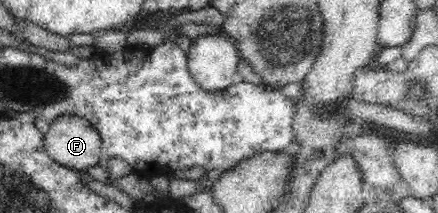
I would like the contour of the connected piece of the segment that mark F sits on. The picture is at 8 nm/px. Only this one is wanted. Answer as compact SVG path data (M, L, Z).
M64 115L49 125L43 147L56 163L87 171L99 163L103 142L88 119Z

